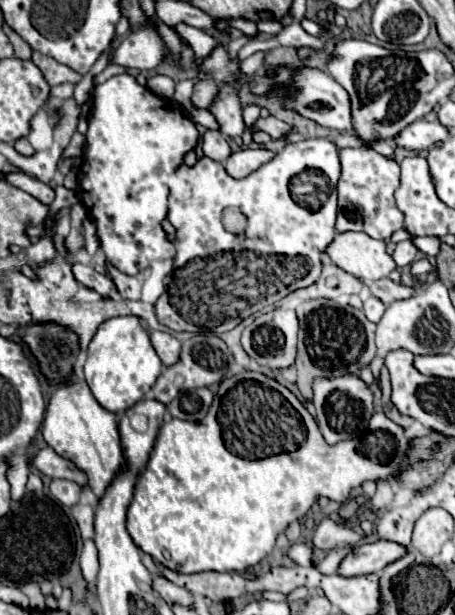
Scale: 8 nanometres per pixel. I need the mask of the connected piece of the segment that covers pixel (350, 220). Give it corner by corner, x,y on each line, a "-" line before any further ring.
340,149
342,175
338,181
338,219
336,231
364,231
374,239
388,239
404,227
404,215
396,207
394,191
400,185
400,167
374,149

